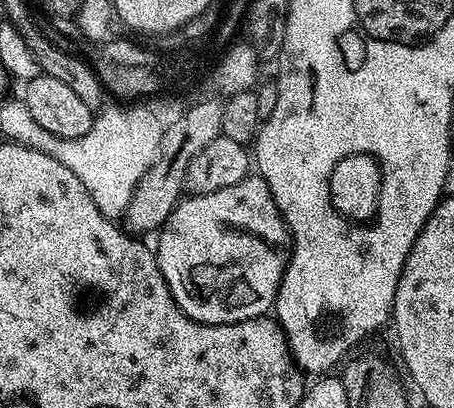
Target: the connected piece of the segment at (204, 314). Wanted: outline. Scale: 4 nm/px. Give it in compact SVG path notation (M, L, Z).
M248 176L240 184L232 184L232 188L220 188L211 194L183 197L157 238L160 272L176 304L192 320L215 326L261 318L273 311L288 261L290 234L272 200L268 184L260 176Z

